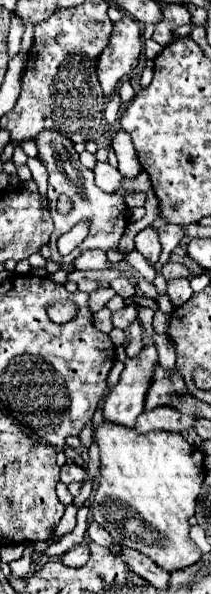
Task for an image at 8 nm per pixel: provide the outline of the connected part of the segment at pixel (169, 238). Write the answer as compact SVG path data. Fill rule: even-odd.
M167 223L165 227L159 229L159 239L163 245L161 257L169 259L169 253L179 245L179 241L185 237L185 225L175 225L175 223Z

